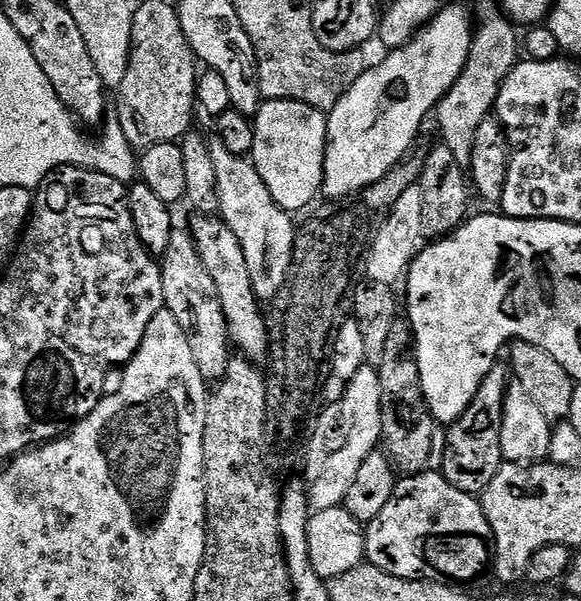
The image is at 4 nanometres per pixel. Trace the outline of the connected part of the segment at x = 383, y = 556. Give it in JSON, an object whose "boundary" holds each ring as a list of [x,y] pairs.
{"boundary":[[[435,471],[412,473],[396,480],[395,490],[381,510],[381,515],[377,519],[366,522],[363,535],[363,551],[366,564],[379,568],[387,572],[390,576],[399,577],[403,582],[408,583],[427,583],[427,549],[431,541],[435,539],[447,538],[449,527],[459,527],[459,517],[463,513],[465,523],[479,523],[479,517],[485,519],[483,514],[482,500],[473,500],[472,494],[461,491],[457,487],[444,483],[442,472]]]}

